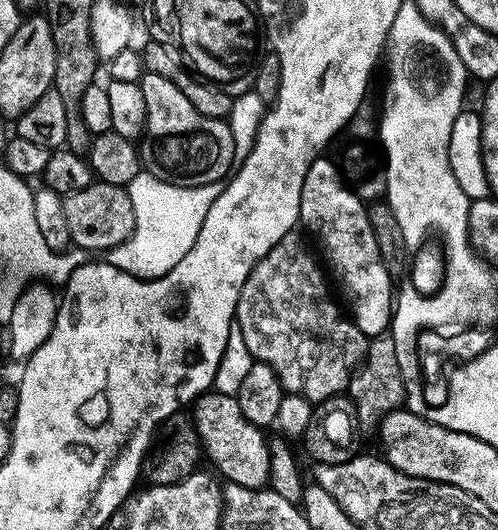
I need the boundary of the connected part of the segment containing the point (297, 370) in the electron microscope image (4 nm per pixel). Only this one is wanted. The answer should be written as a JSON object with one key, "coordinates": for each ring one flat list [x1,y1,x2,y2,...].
{"coordinates":[[295,231,284,235,284,239,280,239,280,243,276,243,276,247,272,247,260,263,256,263,240,291,236,327,244,335,244,343,254,360,263,361,272,367,272,371,276,371,287,394,302,394,311,403,317,403,349,390,351,378,363,364,368,339,344,309,342,314,341,307,330,298,330,289,326,286,327,274,320,261,318,266,317,259,302,242,300,233]]}

